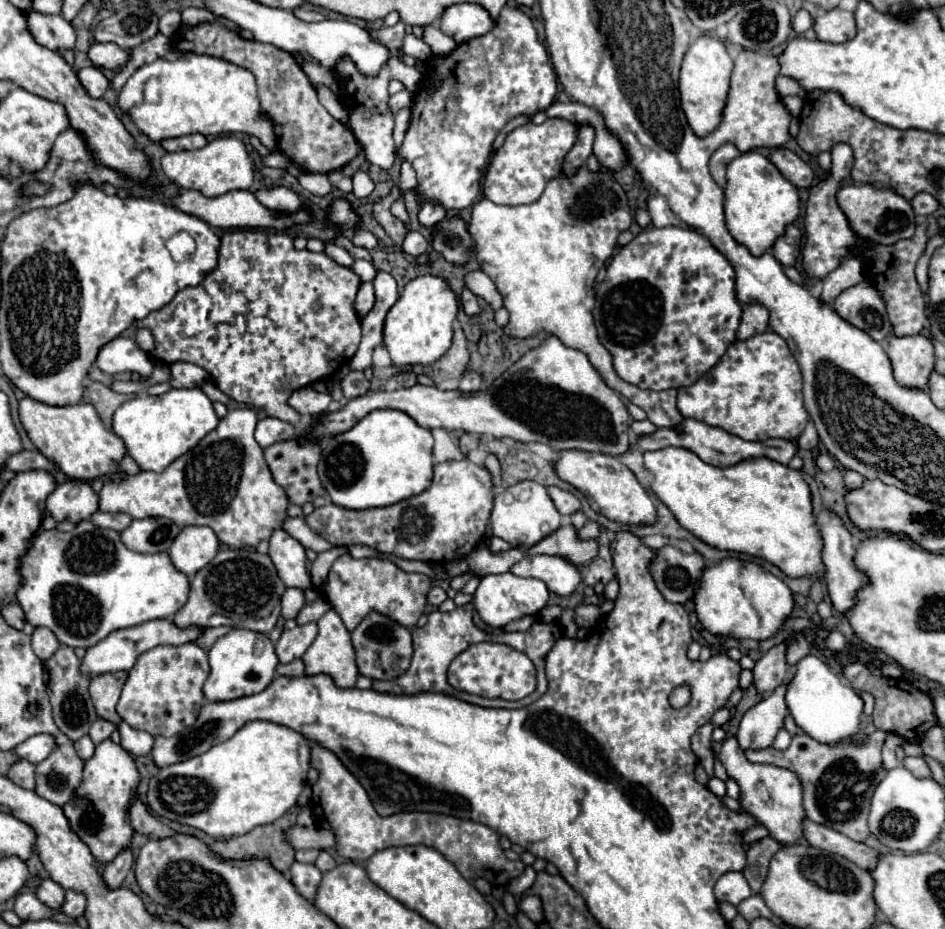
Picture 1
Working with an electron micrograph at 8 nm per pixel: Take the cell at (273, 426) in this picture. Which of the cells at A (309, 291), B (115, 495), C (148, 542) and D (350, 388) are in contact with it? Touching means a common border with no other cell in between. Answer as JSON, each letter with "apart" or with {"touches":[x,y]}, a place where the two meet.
{"A":{"touches":[281,419]},"B":{"touches":[255,437]},"C":"apart","D":"apart"}

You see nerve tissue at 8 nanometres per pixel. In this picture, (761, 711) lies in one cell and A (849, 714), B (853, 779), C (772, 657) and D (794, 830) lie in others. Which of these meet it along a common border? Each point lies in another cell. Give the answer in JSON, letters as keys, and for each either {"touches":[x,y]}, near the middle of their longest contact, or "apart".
{"A":{"touches":[785,698]},"B":{"touches":[758,748]},"C":{"touches":[775,689]},"D":{"touches":[738,742]}}

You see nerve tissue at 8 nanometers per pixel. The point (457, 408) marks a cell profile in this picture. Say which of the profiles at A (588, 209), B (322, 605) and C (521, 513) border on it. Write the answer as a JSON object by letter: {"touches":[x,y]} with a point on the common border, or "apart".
{"A":{"touches":[591,364]},"B":"apart","C":"apart"}

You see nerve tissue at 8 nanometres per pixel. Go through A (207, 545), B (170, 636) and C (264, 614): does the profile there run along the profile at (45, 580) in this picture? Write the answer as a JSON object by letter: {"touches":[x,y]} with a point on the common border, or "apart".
{"A":{"touches":[175,566]},"B":{"touches":[127,627]},"C":{"touches":[184,600]}}

